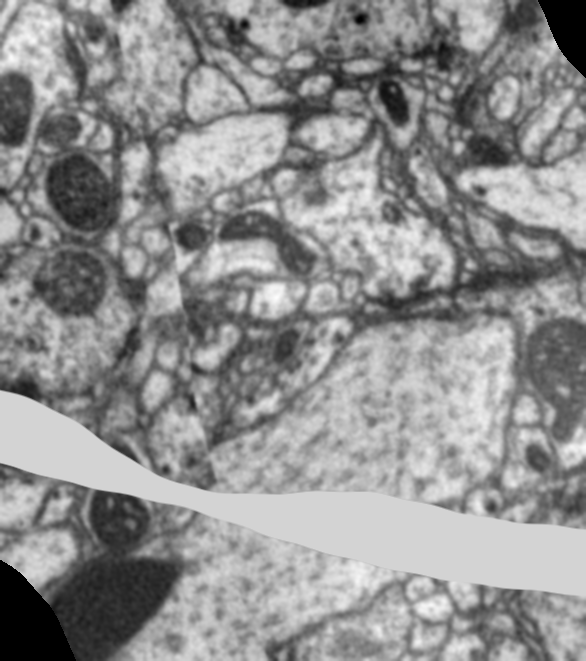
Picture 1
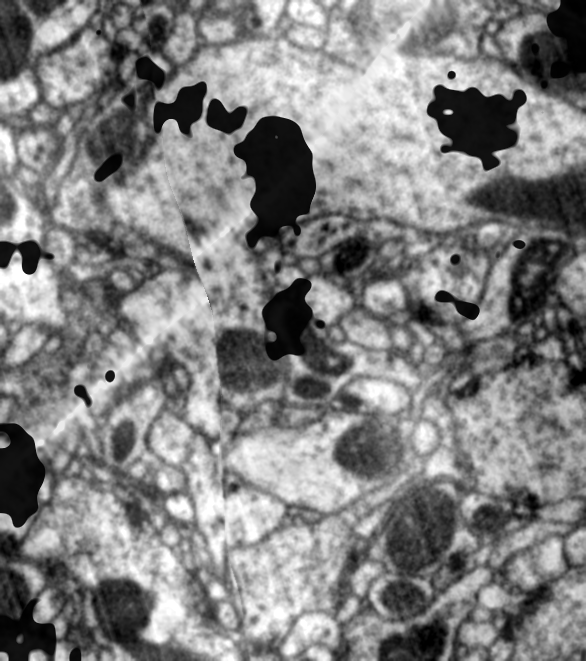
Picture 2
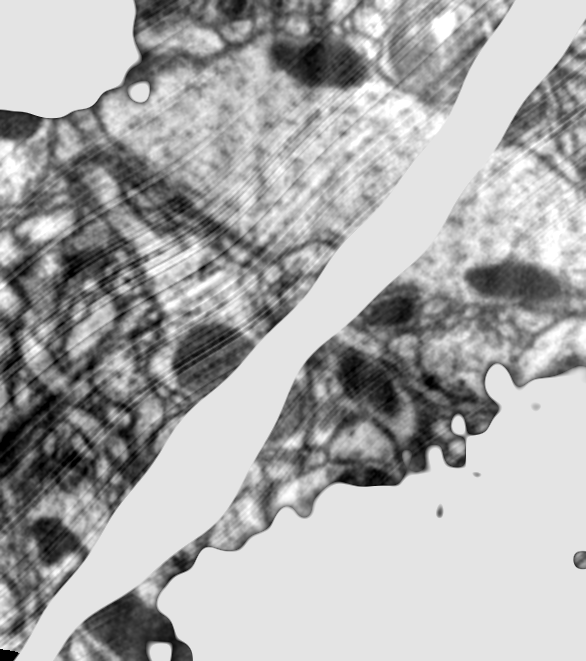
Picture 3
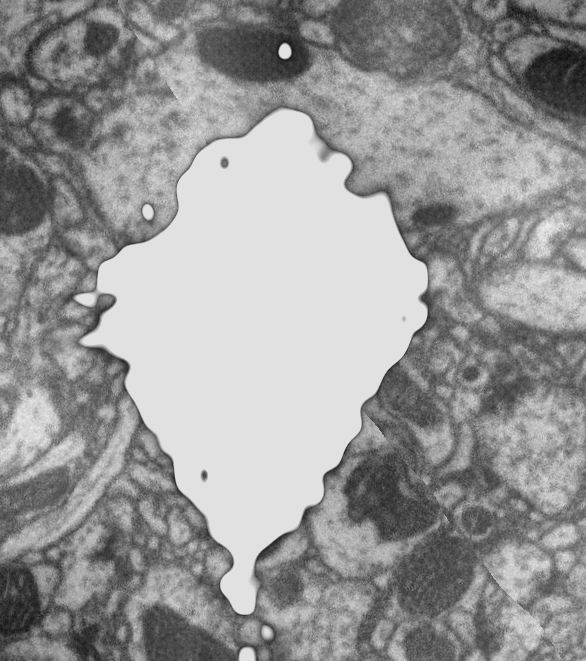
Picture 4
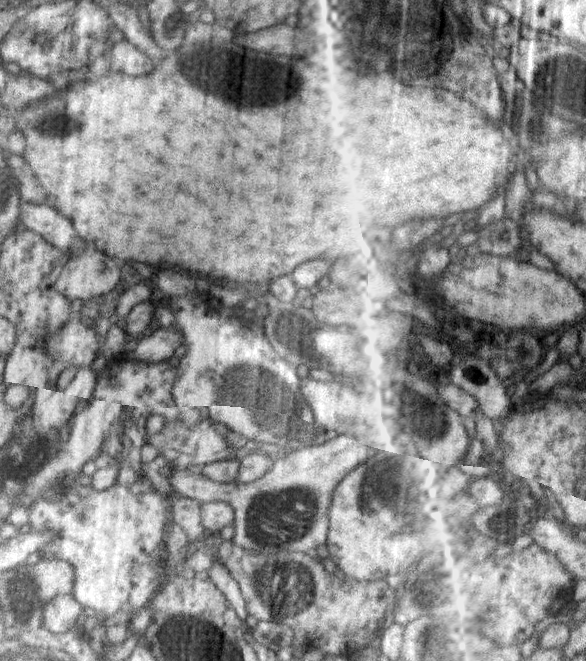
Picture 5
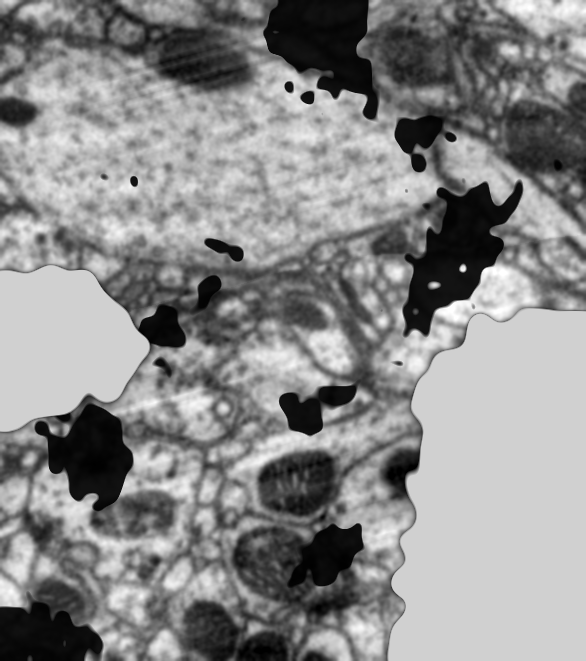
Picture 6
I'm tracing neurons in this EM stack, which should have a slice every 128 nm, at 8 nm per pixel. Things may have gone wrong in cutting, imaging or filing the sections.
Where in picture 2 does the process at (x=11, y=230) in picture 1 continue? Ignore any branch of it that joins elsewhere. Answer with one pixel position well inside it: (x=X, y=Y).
(x=535, y=532)

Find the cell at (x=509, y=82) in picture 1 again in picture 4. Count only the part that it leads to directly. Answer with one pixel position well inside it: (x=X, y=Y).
(x=36, y=419)

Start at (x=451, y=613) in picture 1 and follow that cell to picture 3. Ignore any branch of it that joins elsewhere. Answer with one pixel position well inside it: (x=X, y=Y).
(x=367, y=20)

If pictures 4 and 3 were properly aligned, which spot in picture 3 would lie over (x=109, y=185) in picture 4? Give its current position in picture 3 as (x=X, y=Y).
(x=114, y=116)

